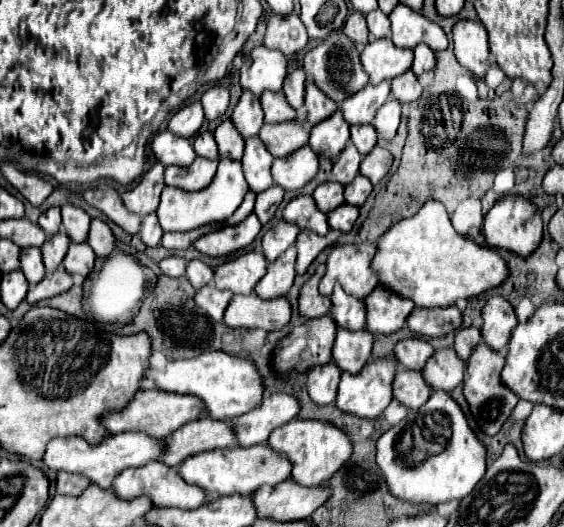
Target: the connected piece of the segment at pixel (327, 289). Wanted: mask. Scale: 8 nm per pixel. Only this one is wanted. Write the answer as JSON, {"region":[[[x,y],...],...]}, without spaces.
{"region":[[[376,242],[336,246],[326,260],[326,274],[320,282],[320,294],[330,296],[332,288],[340,284],[348,294],[364,300],[376,288],[372,254],[376,254]]]}

